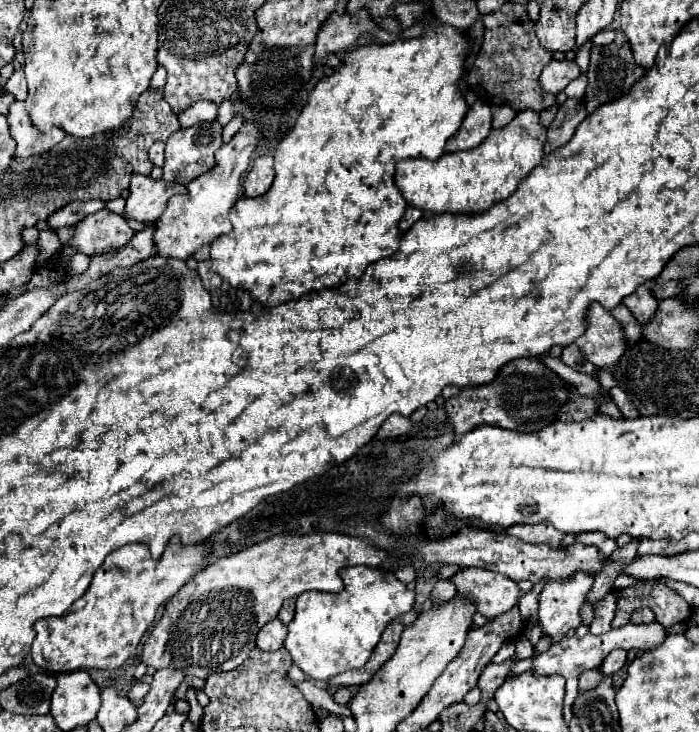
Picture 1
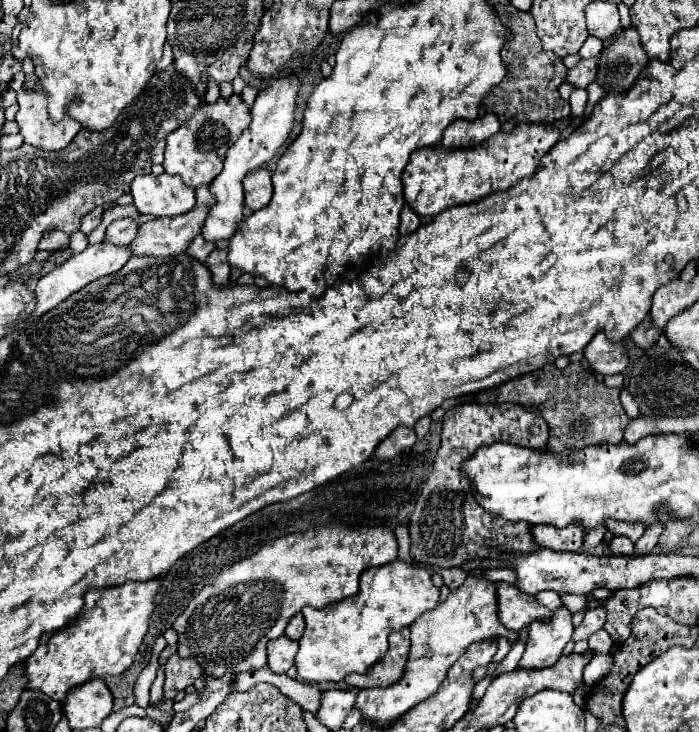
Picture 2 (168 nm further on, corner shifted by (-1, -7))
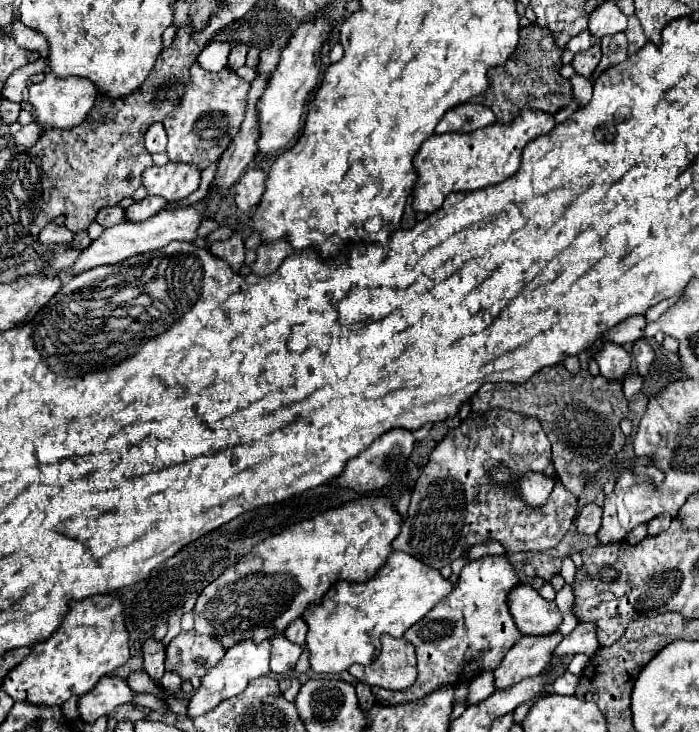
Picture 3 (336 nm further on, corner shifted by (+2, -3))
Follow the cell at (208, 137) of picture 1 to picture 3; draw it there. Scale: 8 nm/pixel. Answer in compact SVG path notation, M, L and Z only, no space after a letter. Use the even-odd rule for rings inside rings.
M197 62L191 68L191 82L171 116L165 118L165 130L169 136L167 156L171 162L195 164L199 170L205 170L209 164L217 162L225 148L237 136L237 130L245 118L249 82L241 80L233 70L223 68L213 74L203 70Z

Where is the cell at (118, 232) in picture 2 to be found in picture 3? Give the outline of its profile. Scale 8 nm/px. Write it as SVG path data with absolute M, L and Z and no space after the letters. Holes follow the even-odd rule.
M147 196L141 202L133 202L131 206L125 208L125 222L137 224L137 222L149 220L163 208L163 204L165 204L165 200L161 200L159 196Z

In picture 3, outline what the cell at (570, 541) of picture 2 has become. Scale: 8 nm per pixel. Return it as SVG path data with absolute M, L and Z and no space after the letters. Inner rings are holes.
M587 504L577 514L577 532L585 536L593 536L601 526L601 508L595 504Z

